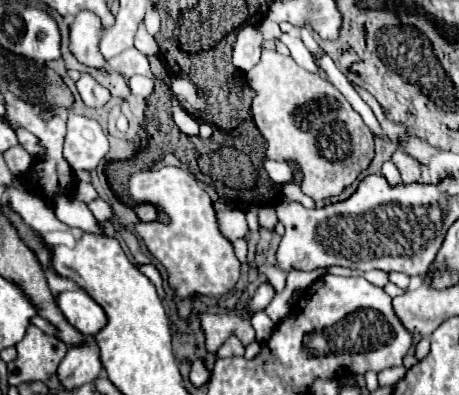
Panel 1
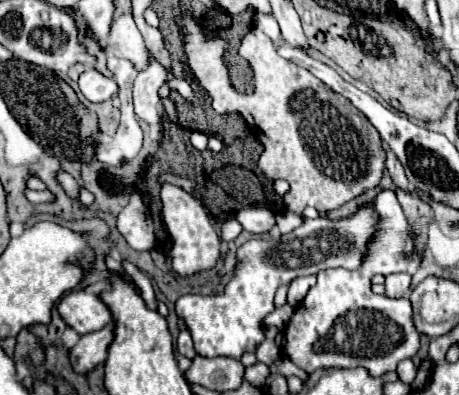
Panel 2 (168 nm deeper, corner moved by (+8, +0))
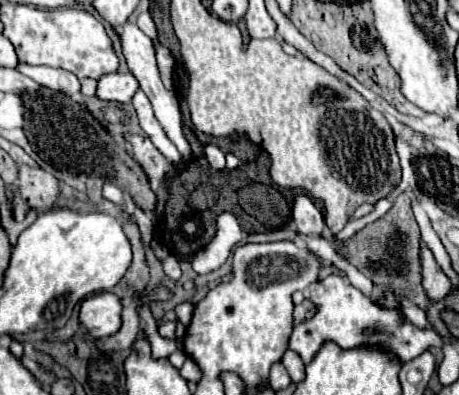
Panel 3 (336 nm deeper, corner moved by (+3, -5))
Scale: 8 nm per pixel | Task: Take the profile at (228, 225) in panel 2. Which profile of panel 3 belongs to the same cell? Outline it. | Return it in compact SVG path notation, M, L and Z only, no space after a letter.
M221 213L215 221L215 229L215 237L191 261L197 273L211 273L219 269L231 255L233 247L243 239L243 231L233 213Z

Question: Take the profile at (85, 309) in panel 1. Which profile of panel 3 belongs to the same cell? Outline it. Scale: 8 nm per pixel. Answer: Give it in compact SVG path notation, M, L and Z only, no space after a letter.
M109 291L87 297L81 303L79 321L95 339L105 339L121 329L121 299Z

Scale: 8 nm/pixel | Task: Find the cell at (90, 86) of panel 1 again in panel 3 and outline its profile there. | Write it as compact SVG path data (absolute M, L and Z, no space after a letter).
M109 73L99 79L97 97L101 101L117 101L129 105L135 91L139 89L139 81L133 73Z

